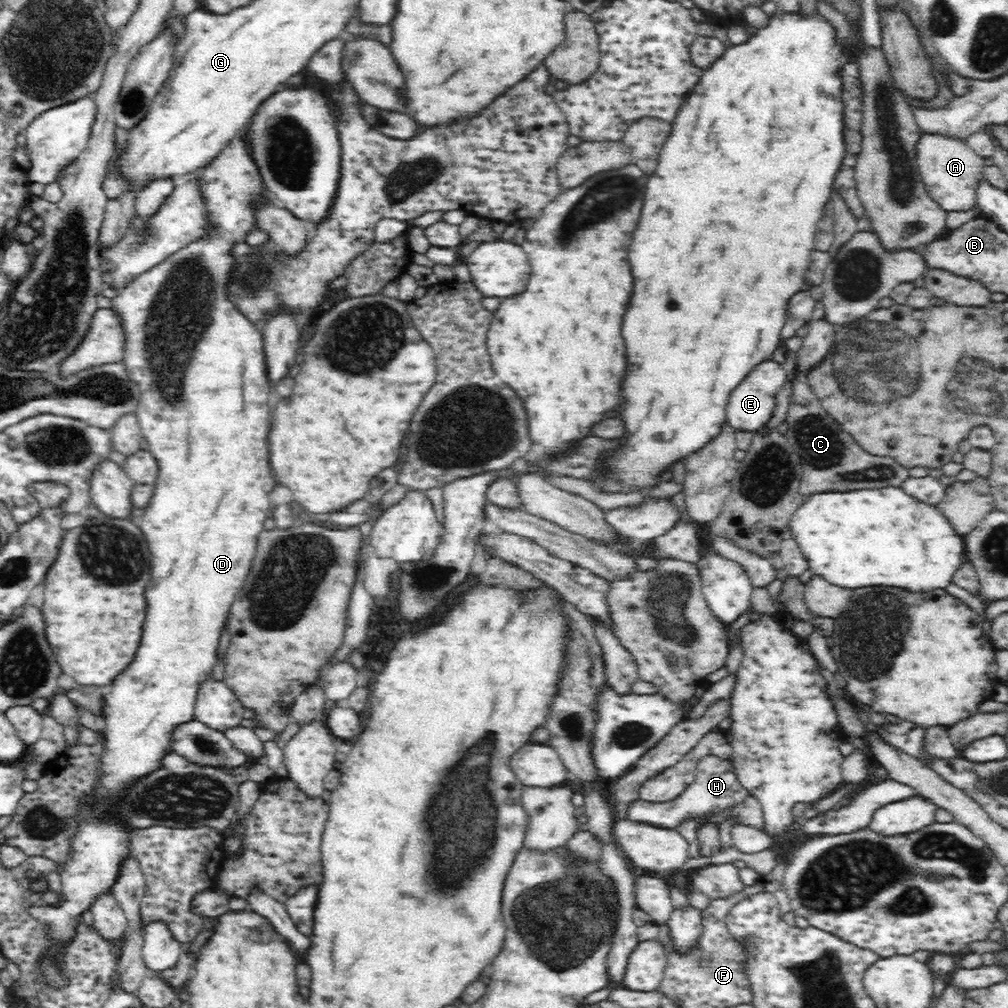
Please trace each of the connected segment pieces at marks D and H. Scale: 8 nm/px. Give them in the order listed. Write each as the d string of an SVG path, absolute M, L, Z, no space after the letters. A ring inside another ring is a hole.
M241 132L236 138L234 138L234 142L230 142L227 148L224 148L222 152L218 154L214 158L214 160L210 161L204 168L200 168L199 172L193 177L196 178L196 182L199 182L199 194L200 199L202 199L202 203L204 203L204 207L206 207L206 228L204 228L204 232L202 232L202 236L198 236L196 240L192 240L185 248L178 250L174 255L168 256L164 262L153 266L148 270L148 272L144 272L140 276L137 276L137 279L134 279L132 283L130 283L127 287L124 287L122 290L117 291L117 295L112 298L112 306L111 309L120 317L120 327L124 330L123 336L123 356L122 363L124 363L124 369L126 369L126 375L128 378L138 385L138 389L141 392L140 401L137 404L136 410L133 413L138 421L138 426L140 427L140 432L142 433L143 438L148 440L149 451L152 453L152 456L156 459L158 465L158 478L154 484L154 492L150 497L150 502L144 507L144 514L136 518L132 519L133 522L136 522L138 526L140 526L141 531L143 532L144 538L146 538L146 542L148 543L148 548L150 549L150 566L152 566L152 574L150 574L150 584L146 584L146 592L144 592L144 596L146 596L146 622L144 622L144 634L142 634L142 644L140 644L140 648L138 648L138 654L136 654L136 658L134 658L134 662L120 674L120 676L116 676L116 680L112 682L112 686L110 686L110 692L106 694L103 692L102 696L104 696L104 708L102 708L102 714L104 714L104 738L100 737L100 741L103 740L103 752L100 754L100 764L98 764L98 768L92 774L92 790L90 790L90 796L86 798L86 800L80 800L80 810L78 810L78 814L76 814L76 832L70 836L70 848L68 848L68 852L66 852L66 860L62 862L62 864L58 864L56 872L60 873L60 881L61 881L61 892L62 900L60 901L59 906L51 906L51 905L39 905L28 908L28 915L34 917L34 919L40 921L42 923L42 927L44 927L44 935L50 939L50 943L54 945L54 948L50 950L50 952L46 952L40 960L38 960L38 971L40 971L40 975L42 975L42 981L46 983L46 985L50 985L52 989L59 989L60 987L67 987L69 985L69 978L67 978L67 974L65 974L65 970L63 970L63 964L61 964L61 960L59 960L59 952L57 952L57 946L63 947L66 943L73 941L75 934L77 933L77 926L80 923L84 923L82 921L82 914L84 912L91 911L93 904L106 893L113 892L113 886L115 882L120 878L120 873L122 872L122 865L133 856L132 848L129 848L131 845L131 836L136 829L131 828L123 818L119 818L119 810L117 810L117 804L127 797L128 791L134 788L135 784L141 781L141 778L145 779L145 776L151 775L153 772L156 772L161 769L163 760L170 754L171 746L173 745L174 732L176 732L179 728L182 728L184 724L192 722L191 720L195 719L195 704L197 703L197 694L198 691L201 690L201 684L205 683L208 679L214 678L212 676L212 672L214 672L214 666L217 665L218 660L218 644L220 644L220 636L222 636L222 628L224 628L224 624L228 622L230 616L230 608L234 606L234 603L237 600L238 593L242 590L242 585L245 583L246 577L249 575L254 556L256 556L256 549L258 544L258 535L264 531L264 520L266 518L272 516L272 508L270 508L270 502L268 502L268 494L272 492L272 488L276 486L276 478L274 478L274 474L272 474L272 470L268 468L270 466L270 448L268 448L268 432L270 432L270 404L268 404L268 398L270 398L270 386L272 386L272 382L269 380L267 364L266 364L266 355L265 355L265 340L264 335L260 331L260 325L256 324L256 322L252 322L238 307L233 300L231 300L231 284L233 283L233 272L238 270L239 260L236 258L232 258L232 254L230 254L230 250L232 250L232 246L236 246L236 244L240 244L240 242L245 242L249 232L253 230L259 230L257 228L257 208L261 207L270 196L267 196L267 186L265 185L264 179L262 179L262 173L260 173L260 169L258 169L257 162L254 160L253 148L248 139L248 134L245 132Z
M704 756L698 760L695 779L677 799L670 803L651 803L639 798L626 806L626 818L635 823L658 827L661 829L674 829L682 820L704 816L708 812L723 811L738 802L742 802L749 792L737 779L731 760L721 759L719 756Z

